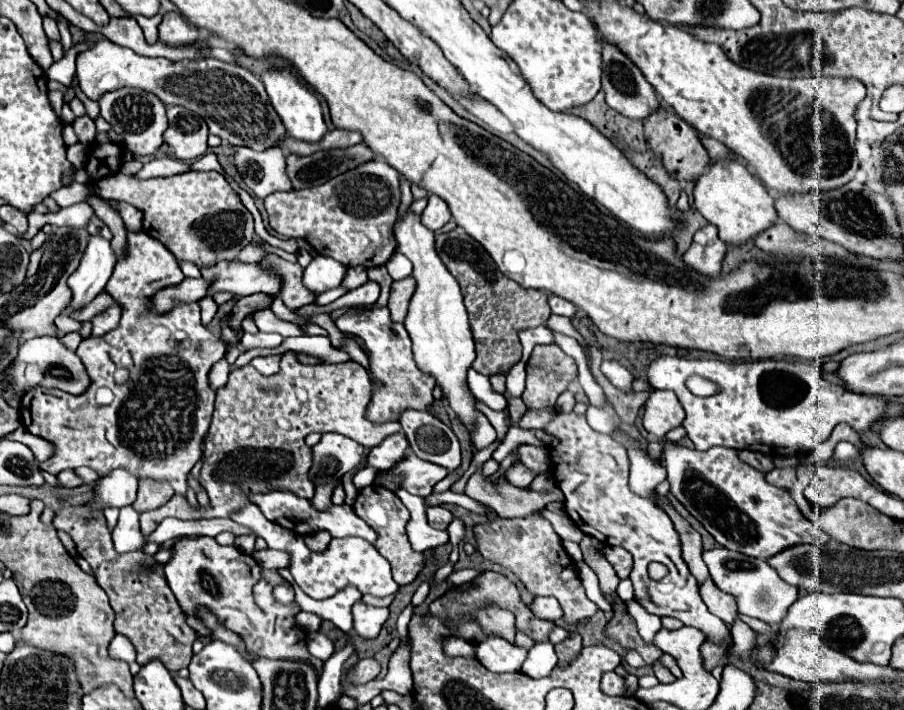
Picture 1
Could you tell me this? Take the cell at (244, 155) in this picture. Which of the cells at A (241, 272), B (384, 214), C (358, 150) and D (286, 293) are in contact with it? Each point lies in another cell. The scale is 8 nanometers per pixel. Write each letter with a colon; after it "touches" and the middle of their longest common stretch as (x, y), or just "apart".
A: apart
B: touches (276, 192)
C: touches (286, 171)
D: apart

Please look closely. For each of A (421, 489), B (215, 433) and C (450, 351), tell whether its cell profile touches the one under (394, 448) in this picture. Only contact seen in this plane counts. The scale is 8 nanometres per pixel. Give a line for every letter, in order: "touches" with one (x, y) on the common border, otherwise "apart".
A: touches (398, 462)
B: touches (384, 438)
C: apart

